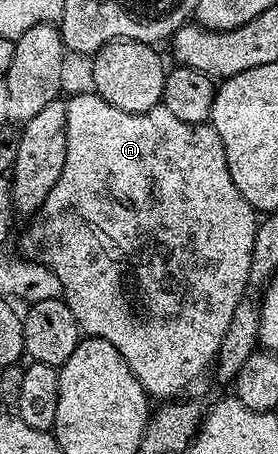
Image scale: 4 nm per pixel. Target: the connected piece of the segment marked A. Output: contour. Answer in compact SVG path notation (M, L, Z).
M93 91L87 93L78 93L74 98L66 101L66 162L64 163L64 171L60 171L60 179L56 179L56 187L52 187L52 191L48 191L48 199L44 199L44 203L39 207L37 213L34 214L29 222L30 230L22 237L22 253L21 256L31 263L37 263L48 267L48 271L52 271L56 275L56 279L60 279L62 284L62 292L64 300L68 308L72 311L72 315L76 319L79 330L83 334L91 337L99 337L108 343L112 343L112 347L116 347L116 351L120 351L120 355L124 359L124 363L128 363L128 367L132 371L132 375L136 375L136 379L142 384L143 389L151 398L162 397L158 399L174 399L182 393L206 368L215 364L218 352L220 351L220 343L224 339L224 331L228 331L228 323L232 320L232 311L236 311L236 303L240 303L246 296L246 289L250 285L250 268L252 267L252 243L256 239L256 231L258 230L259 218L256 216L256 210L250 206L248 199L244 199L244 195L240 195L240 191L236 191L236 183L232 183L232 175L228 171L228 159L224 155L224 143L220 139L220 135L209 123L201 125L189 125L184 123L184 119L176 119L176 115L172 115L172 111L168 111L160 103L156 107L152 107L143 113L129 113L128 111L120 111L120 107L112 107L112 103L105 101L100 94Z

